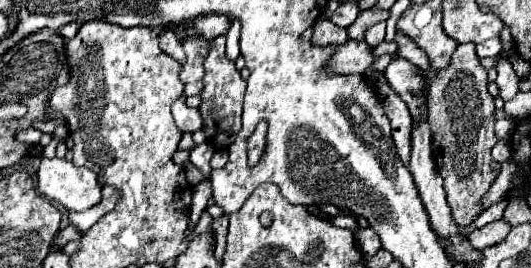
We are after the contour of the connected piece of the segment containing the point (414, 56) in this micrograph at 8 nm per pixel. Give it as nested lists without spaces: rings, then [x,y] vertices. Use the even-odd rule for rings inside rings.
[[[396,31],[394,41],[398,43],[398,55],[406,57],[406,59],[408,59],[410,63],[414,63],[416,67],[422,65],[422,69],[430,69],[430,67],[428,67],[428,61],[426,61],[426,53],[422,53],[422,49],[420,49],[408,35]]]

